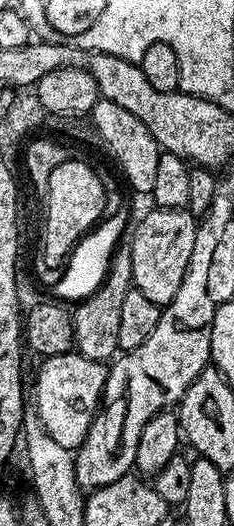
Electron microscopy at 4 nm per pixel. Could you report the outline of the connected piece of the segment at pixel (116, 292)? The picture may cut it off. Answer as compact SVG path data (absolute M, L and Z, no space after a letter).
M121 241L113 250L105 279L98 285L97 291L72 308L73 346L76 354L100 363L112 360L118 354L119 324L123 321L123 301L127 293L132 290L134 285L131 245L128 241Z

